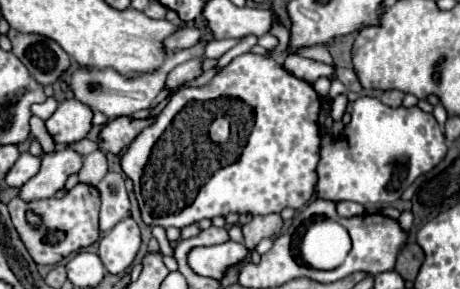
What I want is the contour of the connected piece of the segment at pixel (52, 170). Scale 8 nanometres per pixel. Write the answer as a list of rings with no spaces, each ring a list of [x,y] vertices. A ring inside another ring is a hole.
[[[60,149],[56,153],[44,155],[40,171],[20,189],[20,197],[26,201],[54,197],[56,191],[64,189],[70,175],[82,169],[84,157],[74,149]]]

